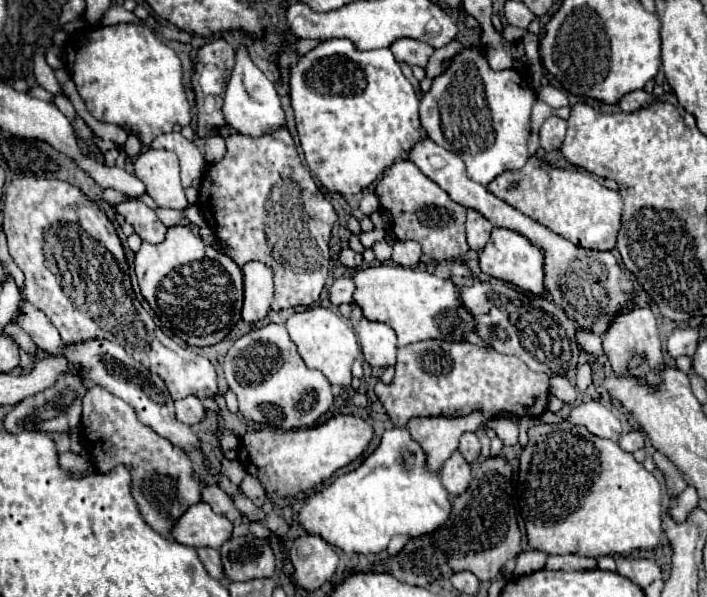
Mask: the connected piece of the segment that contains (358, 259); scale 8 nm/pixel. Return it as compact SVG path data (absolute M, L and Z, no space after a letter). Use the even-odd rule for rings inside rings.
M344 248L344 250L340 252L340 262L342 262L346 268L350 268L350 270L360 268L360 266L362 266L362 254L358 254L358 252L350 250L350 248Z

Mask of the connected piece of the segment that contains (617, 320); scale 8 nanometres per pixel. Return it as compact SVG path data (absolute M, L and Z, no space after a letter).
M634 302L626 304L614 316L614 320L610 322L606 334L602 336L602 346L604 346L604 356L610 360L612 370L616 374L626 374L628 372L626 364L632 358L632 354L636 354L636 352L644 352L648 356L648 362L650 362L652 370L662 368L662 346L660 346L660 340L658 340L656 318L654 318L650 308L642 308L642 306L634 304Z

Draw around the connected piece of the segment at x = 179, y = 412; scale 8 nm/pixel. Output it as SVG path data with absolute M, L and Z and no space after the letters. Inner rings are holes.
M188 396L188 398L182 398L182 400L176 400L176 418L188 426L196 424L202 420L204 416L204 406L202 402L196 398L196 396Z

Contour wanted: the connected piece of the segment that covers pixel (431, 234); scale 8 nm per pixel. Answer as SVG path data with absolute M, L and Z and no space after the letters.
M398 160L386 168L374 194L378 196L380 208L392 214L388 234L396 240L416 240L428 258L446 262L470 250L466 242L466 208L456 204L436 182L426 178L414 162Z

